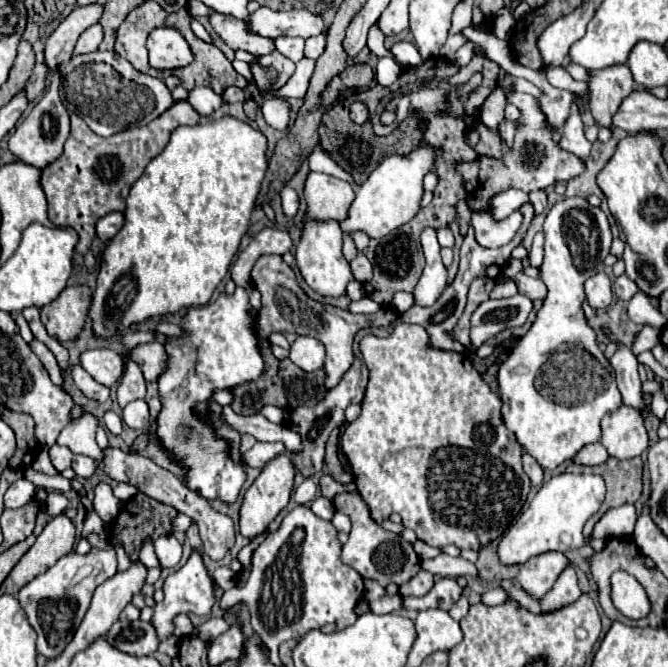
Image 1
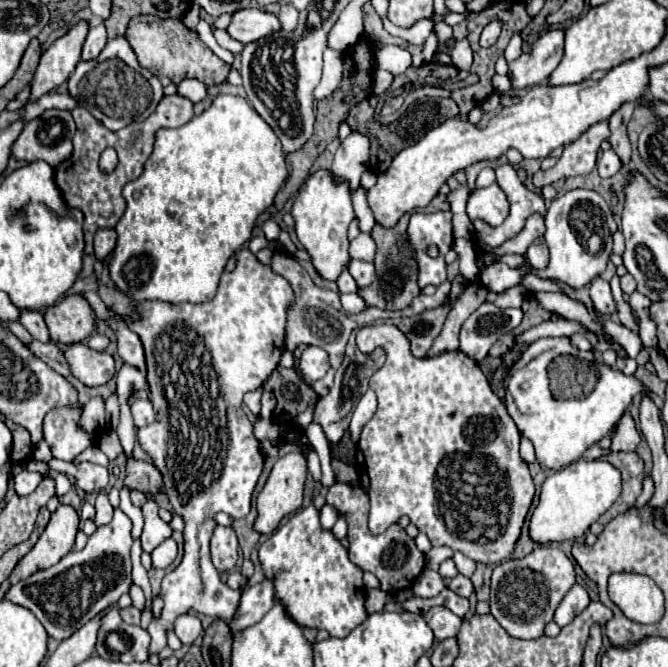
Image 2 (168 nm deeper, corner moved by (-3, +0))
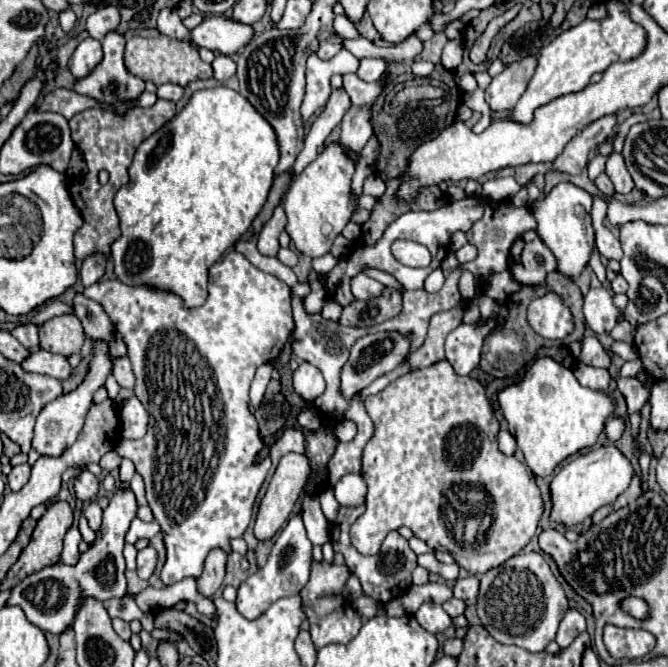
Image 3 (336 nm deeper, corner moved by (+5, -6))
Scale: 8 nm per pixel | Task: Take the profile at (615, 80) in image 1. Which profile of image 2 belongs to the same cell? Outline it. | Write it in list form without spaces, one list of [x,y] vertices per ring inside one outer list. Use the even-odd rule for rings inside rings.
[[[624,102],[624,106],[620,106],[620,110],[612,114],[612,118],[608,118],[608,126],[610,126],[608,142],[612,144],[614,152],[620,156],[622,162],[630,160],[630,140],[626,136],[626,124],[630,122],[634,108],[636,102]]]

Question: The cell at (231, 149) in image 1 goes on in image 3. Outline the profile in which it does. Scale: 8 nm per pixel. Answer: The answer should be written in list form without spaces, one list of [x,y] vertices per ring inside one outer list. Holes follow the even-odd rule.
[[[216,86],[216,88],[206,88],[206,90],[194,92],[190,96],[188,104],[168,124],[164,124],[160,130],[156,130],[150,138],[146,138],[138,146],[136,156],[134,156],[130,168],[128,168],[130,182],[116,192],[114,206],[116,206],[116,212],[120,216],[122,236],[112,244],[112,260],[114,260],[114,272],[116,272],[118,280],[122,280],[124,284],[130,284],[130,286],[148,284],[148,286],[156,286],[156,288],[174,292],[174,294],[182,296],[186,306],[200,306],[200,304],[204,304],[206,298],[208,298],[208,290],[206,290],[208,268],[230,246],[234,246],[234,242],[250,228],[252,220],[256,218],[256,214],[260,212],[260,208],[266,202],[266,196],[268,196],[272,180],[274,180],[274,168],[278,164],[278,158],[280,158],[280,150],[278,150],[278,140],[276,140],[274,128],[268,124],[268,120],[264,120],[264,116],[260,116],[260,112],[244,96],[240,96],[240,92],[236,92],[236,90],[228,88],[228,86]]]

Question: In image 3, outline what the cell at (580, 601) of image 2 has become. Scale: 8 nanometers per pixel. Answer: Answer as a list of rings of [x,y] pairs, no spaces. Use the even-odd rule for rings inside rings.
[[[568,610],[566,616],[562,618],[560,622],[560,628],[558,628],[558,634],[556,634],[556,642],[558,646],[564,650],[572,644],[572,640],[586,630],[586,622],[584,622],[584,616],[576,610]]]

